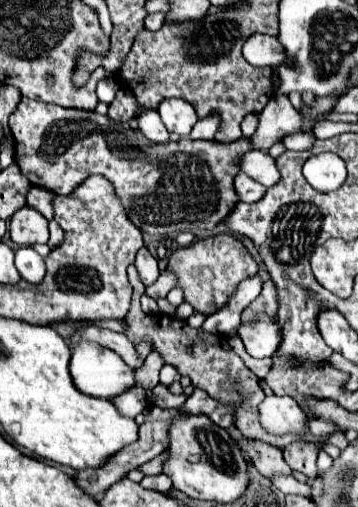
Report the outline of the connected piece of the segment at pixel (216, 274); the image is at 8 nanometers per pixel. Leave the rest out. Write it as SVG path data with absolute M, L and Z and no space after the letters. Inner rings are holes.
M219 233L173 251L165 271L177 277L175 287L183 291L183 299L193 305L195 313L211 315L229 305L229 299L243 279L257 275L257 263L231 233Z

